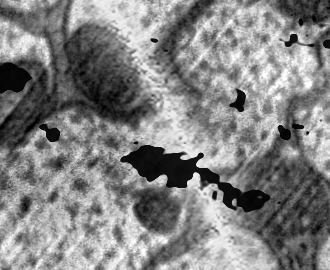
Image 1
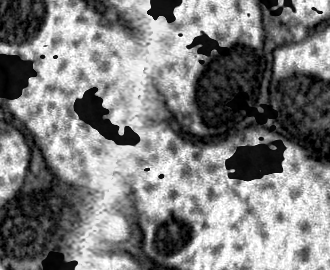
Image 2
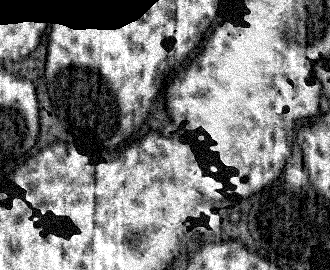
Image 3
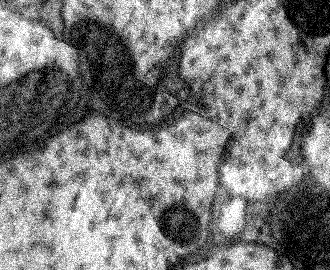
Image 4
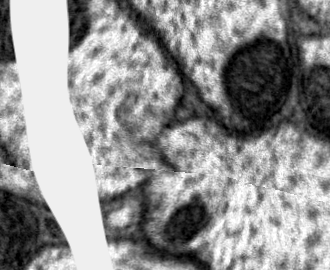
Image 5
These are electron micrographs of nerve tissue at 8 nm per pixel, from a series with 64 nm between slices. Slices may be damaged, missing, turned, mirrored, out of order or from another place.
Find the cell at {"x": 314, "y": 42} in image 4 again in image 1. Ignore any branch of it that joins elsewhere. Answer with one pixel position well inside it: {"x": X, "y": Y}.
{"x": 254, "y": 50}

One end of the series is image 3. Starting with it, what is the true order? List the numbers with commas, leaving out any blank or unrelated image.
3, 1, 4, 2, 5

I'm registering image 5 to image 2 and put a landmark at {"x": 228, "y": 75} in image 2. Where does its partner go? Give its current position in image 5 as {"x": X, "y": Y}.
{"x": 257, "y": 68}

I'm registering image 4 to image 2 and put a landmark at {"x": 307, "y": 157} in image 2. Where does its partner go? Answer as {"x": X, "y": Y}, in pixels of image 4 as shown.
{"x": 50, "y": 151}

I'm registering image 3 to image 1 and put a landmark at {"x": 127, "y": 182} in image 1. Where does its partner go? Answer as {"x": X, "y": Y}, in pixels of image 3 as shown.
{"x": 122, "y": 222}

